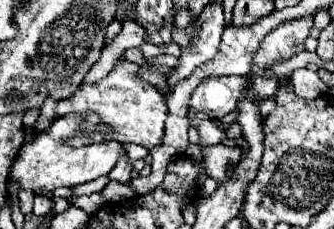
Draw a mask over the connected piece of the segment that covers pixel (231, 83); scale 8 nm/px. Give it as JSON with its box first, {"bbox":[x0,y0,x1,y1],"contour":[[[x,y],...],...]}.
{"bbox":[190,77,248,117],"contour":[[[208,77],[196,87],[190,109],[208,117],[224,117],[236,109],[244,85],[248,85],[248,77]]]}

